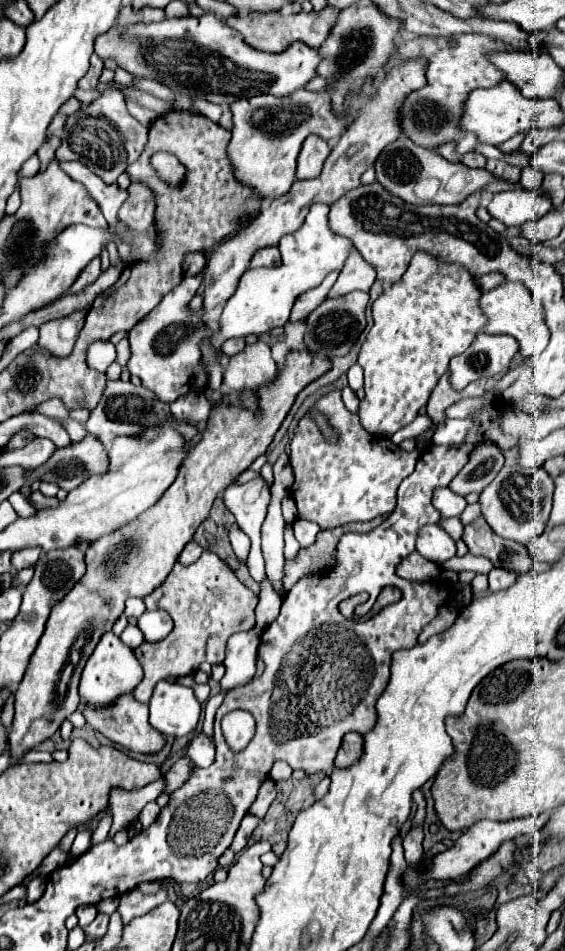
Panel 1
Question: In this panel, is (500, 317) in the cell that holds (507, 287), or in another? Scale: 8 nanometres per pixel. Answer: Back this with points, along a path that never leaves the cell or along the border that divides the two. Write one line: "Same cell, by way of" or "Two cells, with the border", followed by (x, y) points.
Same cell, by way of (507, 302)

